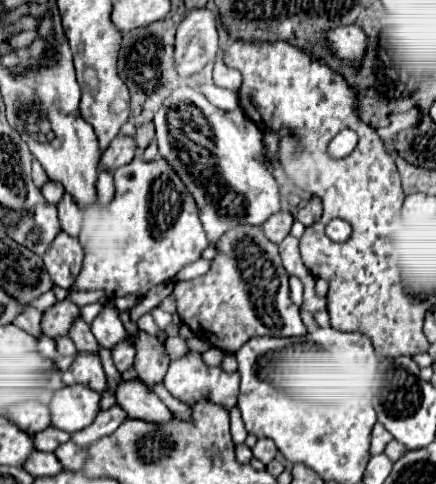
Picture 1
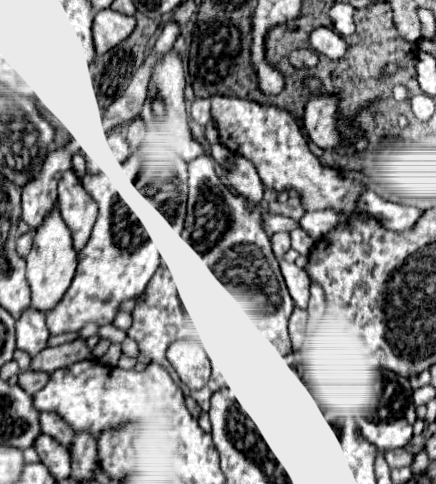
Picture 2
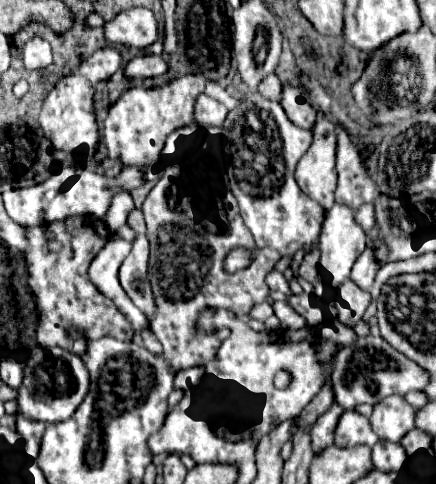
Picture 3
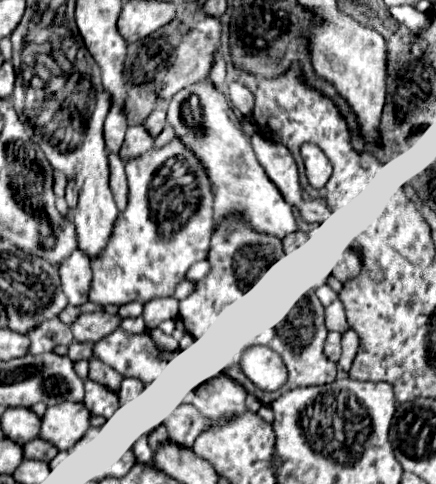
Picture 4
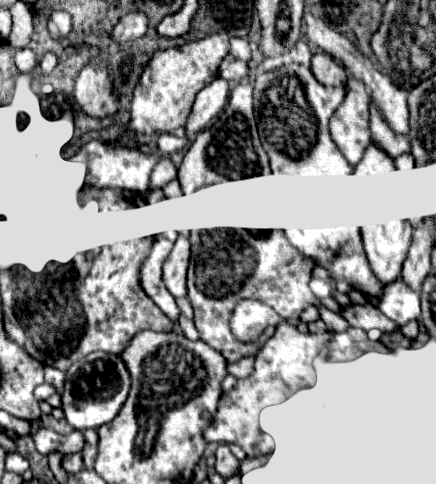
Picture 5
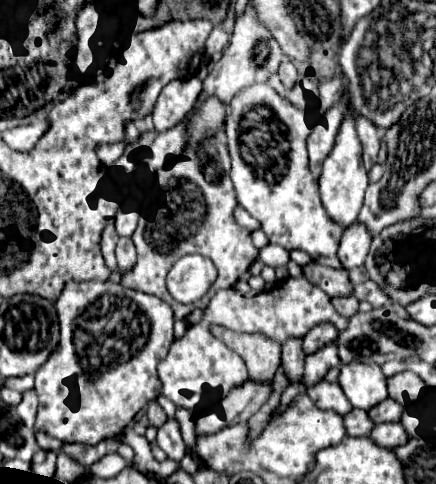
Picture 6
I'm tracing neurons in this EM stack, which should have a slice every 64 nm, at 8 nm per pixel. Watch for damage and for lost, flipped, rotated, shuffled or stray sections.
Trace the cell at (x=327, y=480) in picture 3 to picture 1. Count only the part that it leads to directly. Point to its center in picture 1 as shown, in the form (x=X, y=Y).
(x=185, y=474)

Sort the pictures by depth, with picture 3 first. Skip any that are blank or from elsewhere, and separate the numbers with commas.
3, 5, 2, 6, 4, 1

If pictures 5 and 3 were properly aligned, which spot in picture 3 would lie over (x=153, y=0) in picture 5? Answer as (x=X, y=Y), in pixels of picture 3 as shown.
(x=129, y=36)

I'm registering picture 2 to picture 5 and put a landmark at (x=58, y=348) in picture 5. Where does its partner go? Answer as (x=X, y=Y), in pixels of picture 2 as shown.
(x=411, y=356)

